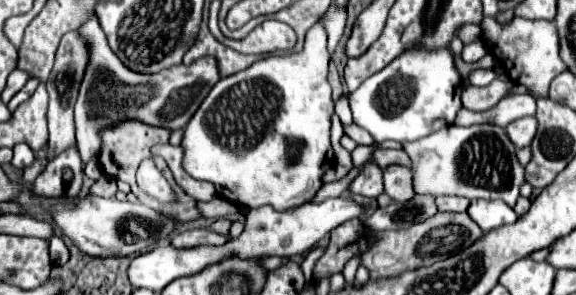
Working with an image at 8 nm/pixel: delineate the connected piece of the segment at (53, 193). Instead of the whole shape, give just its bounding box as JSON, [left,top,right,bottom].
[34,147,84,199]

